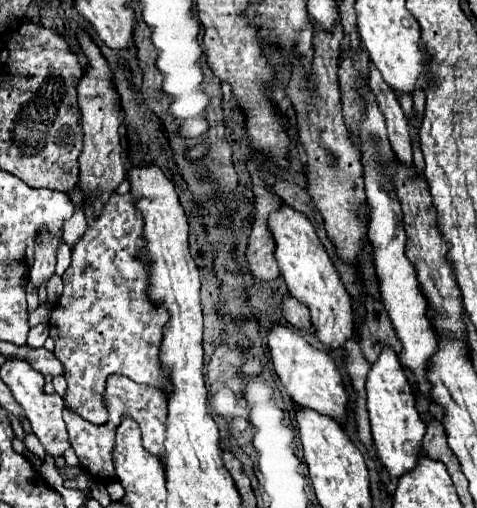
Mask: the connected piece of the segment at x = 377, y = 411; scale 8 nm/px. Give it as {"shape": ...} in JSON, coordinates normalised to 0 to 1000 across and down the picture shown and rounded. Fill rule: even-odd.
{"shape":[[[805,685],[792,713],[780,717],[771,732],[767,772],[771,772],[780,866],[788,878],[792,906],[801,909],[801,921],[813,929],[818,941],[839,941],[847,937],[847,929],[860,929],[872,921],[872,909],[885,894],[885,862],[889,862],[893,835],[881,827],[872,811],[864,764],[847,740],[847,728],[830,697],[818,685]]]}

